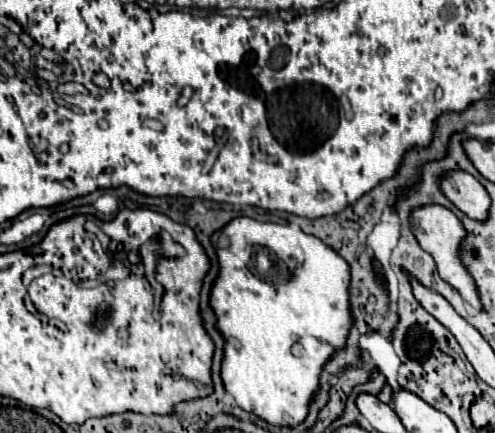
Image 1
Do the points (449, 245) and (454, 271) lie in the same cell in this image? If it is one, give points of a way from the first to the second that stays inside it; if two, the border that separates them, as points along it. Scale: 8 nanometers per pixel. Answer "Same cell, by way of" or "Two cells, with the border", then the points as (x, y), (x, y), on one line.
Same cell, by way of (446, 258)

